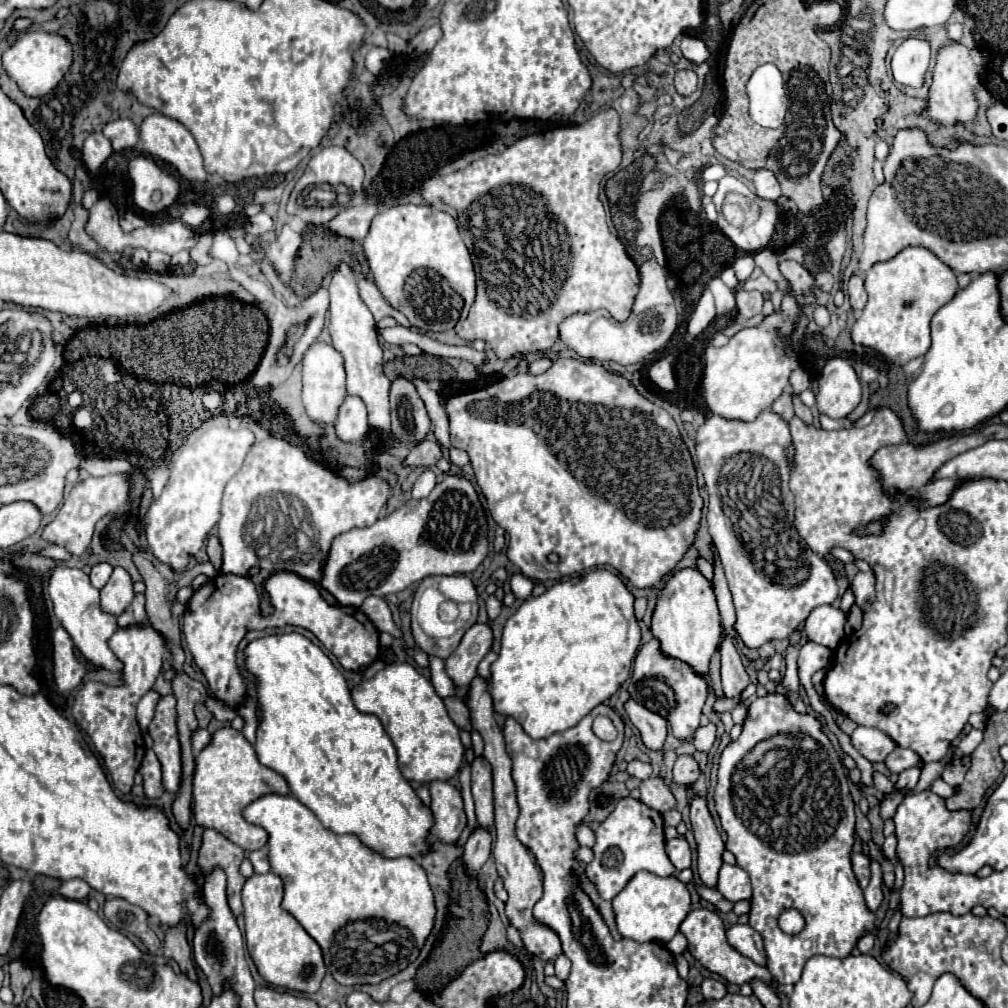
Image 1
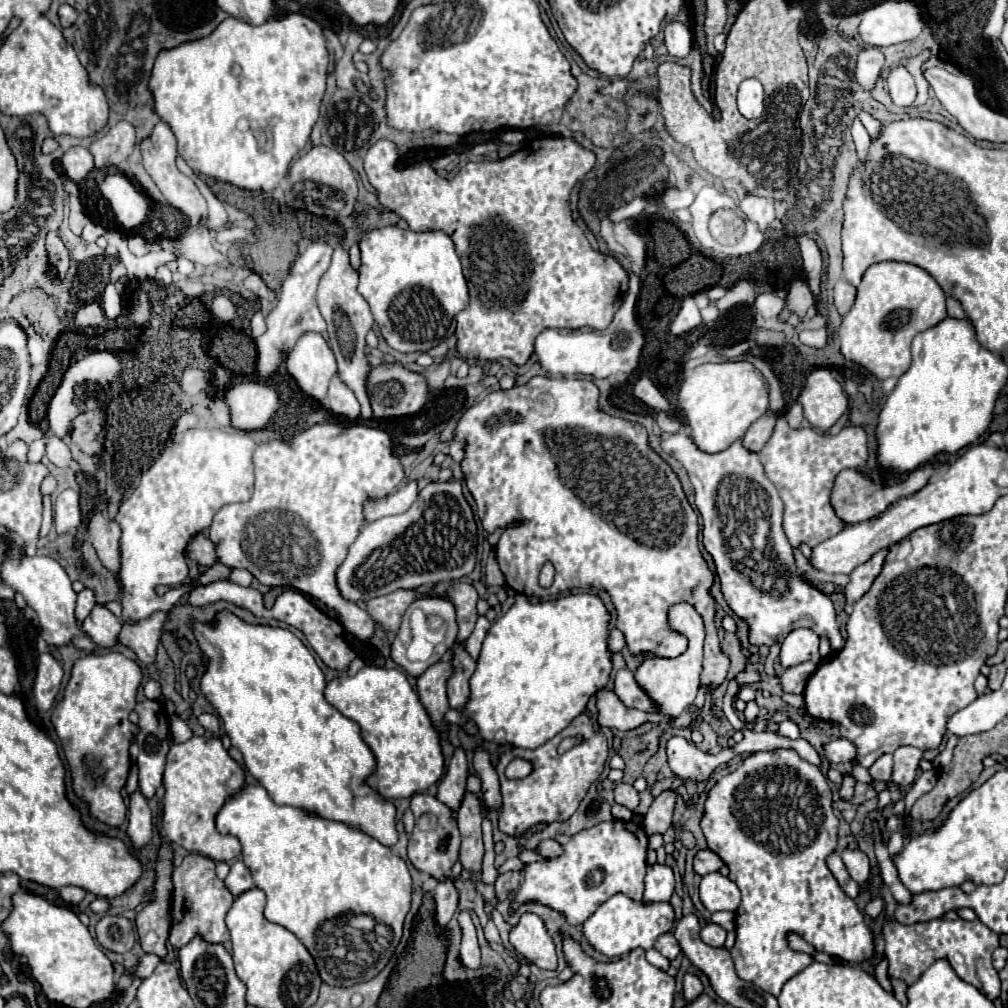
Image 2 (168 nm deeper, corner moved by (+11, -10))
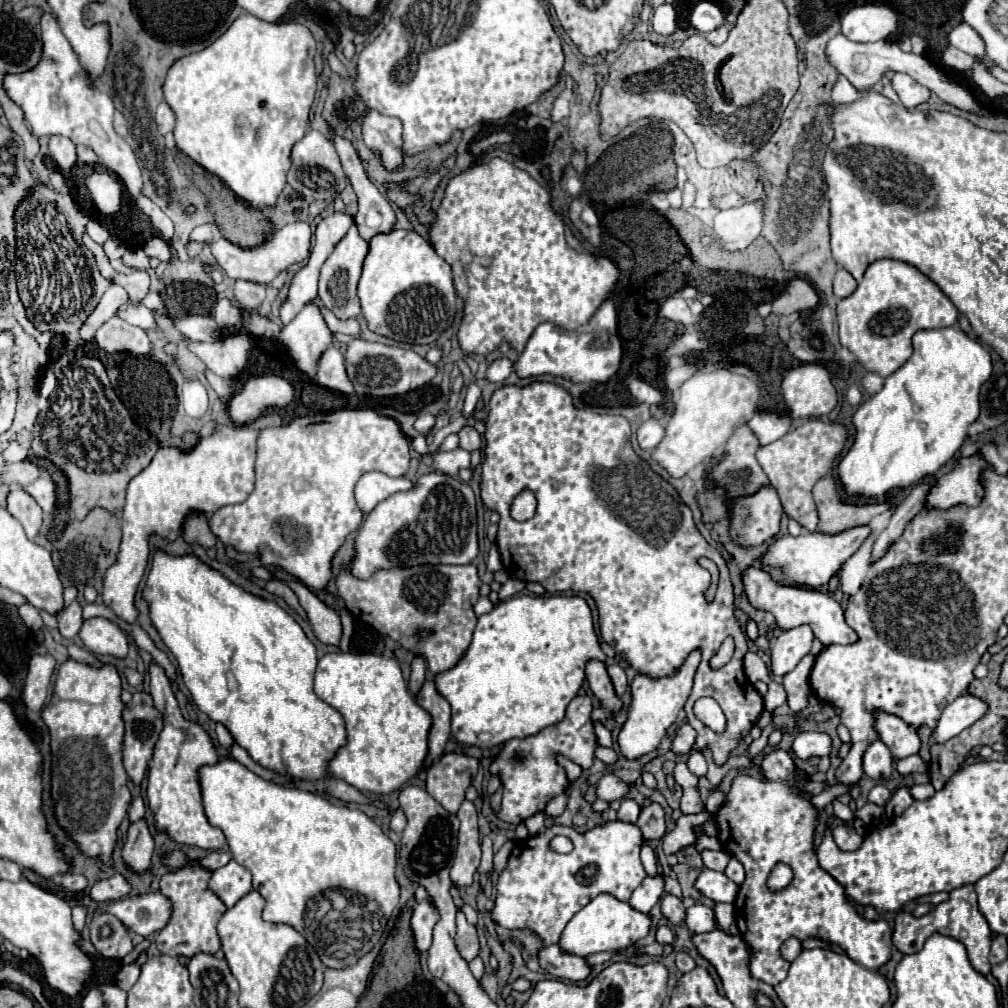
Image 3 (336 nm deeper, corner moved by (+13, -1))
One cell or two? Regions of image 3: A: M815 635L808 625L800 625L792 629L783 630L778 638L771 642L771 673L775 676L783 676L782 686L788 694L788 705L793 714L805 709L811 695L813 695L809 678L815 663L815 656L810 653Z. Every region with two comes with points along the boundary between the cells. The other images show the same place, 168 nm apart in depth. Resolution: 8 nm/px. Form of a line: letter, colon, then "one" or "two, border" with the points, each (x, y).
A: two, border (809, 653), (795, 665), (783, 676)

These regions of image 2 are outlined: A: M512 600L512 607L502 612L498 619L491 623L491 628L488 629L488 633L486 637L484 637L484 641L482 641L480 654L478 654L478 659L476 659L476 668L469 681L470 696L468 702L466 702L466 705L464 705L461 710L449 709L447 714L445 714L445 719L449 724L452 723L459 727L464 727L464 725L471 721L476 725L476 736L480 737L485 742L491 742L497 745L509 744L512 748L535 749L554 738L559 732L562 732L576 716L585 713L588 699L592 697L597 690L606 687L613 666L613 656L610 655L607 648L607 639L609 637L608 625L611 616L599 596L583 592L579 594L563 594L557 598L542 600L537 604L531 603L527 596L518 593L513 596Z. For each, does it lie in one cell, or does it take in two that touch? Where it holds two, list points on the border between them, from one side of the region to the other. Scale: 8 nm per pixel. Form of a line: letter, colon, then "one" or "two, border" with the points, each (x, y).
A: one

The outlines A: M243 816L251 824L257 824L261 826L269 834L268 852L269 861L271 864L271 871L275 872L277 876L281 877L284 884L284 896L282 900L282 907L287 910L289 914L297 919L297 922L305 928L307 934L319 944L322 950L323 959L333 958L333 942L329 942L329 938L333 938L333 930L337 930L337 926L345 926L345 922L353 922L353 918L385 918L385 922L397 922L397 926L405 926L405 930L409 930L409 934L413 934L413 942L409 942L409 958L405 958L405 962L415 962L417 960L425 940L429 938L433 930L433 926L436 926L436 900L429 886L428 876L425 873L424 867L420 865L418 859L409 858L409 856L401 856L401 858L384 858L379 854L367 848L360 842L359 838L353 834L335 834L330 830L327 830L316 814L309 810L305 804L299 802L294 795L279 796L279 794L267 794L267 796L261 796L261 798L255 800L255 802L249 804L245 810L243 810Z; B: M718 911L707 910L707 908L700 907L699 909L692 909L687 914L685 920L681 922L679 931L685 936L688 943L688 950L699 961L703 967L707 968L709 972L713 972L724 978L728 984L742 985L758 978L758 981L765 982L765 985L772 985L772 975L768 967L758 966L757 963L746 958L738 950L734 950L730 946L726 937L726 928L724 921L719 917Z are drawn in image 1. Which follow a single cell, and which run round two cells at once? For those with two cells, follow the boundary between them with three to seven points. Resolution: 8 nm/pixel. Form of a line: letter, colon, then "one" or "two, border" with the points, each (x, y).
A: one
B: one

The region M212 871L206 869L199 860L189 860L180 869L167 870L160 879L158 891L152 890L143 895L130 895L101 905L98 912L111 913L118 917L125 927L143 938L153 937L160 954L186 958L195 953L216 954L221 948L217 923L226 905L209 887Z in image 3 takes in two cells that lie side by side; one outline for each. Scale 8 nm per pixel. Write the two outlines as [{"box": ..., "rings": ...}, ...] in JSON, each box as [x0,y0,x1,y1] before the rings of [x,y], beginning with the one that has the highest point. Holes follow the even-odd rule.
[{"box":[153,859,227,958],"rings":[[[198,859],[189,860],[180,869],[168,869],[162,875],[159,891],[170,900],[171,913],[168,923],[153,937],[160,954],[171,957],[183,955],[189,958],[199,952],[216,954],[221,948],[217,923],[227,908],[216,892],[209,887],[211,877],[212,871],[206,869]]]},{"box":[98,890,171,939],"rings":[[[152,890],[143,895],[128,894],[123,899],[103,904],[98,912],[115,915],[126,928],[150,939],[168,923],[171,903],[159,890]]]}]

